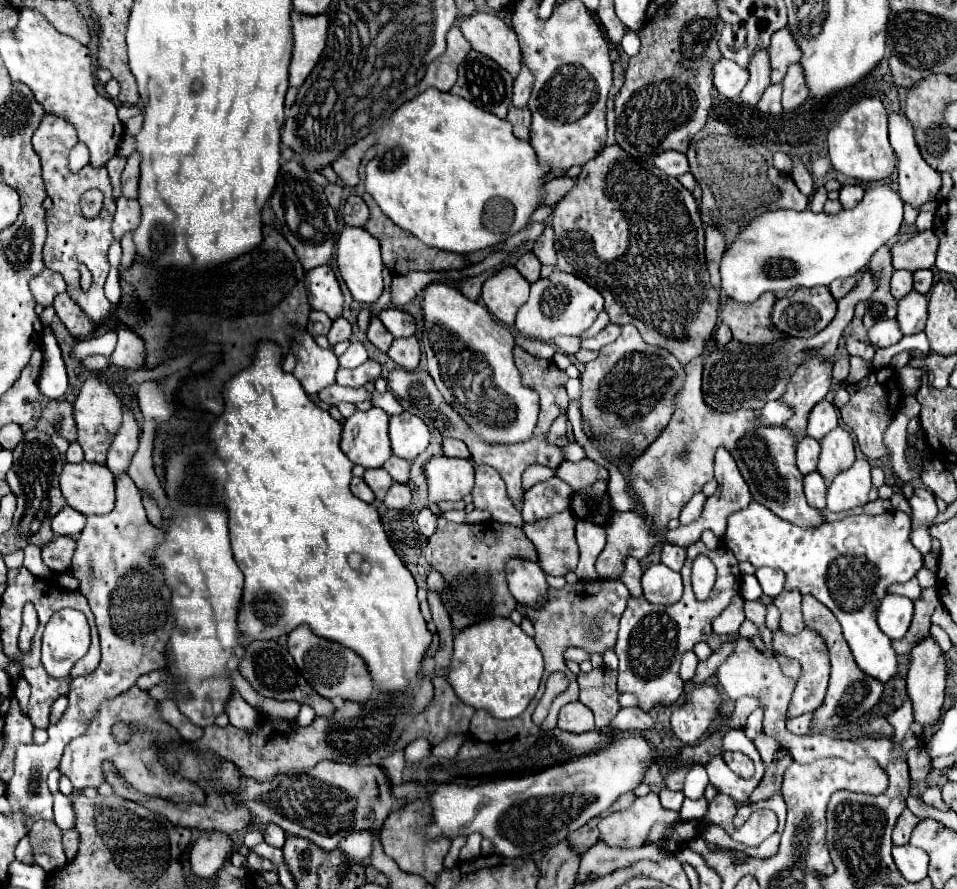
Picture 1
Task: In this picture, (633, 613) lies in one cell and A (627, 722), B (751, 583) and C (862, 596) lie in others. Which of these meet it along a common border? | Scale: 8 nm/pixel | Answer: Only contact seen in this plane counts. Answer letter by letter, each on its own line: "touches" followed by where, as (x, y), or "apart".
A: touches (643, 709)
B: touches (740, 583)
C: touches (731, 551)

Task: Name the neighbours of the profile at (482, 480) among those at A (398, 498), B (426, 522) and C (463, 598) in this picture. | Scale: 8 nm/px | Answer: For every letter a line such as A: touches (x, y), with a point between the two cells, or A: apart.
A: apart
B: apart
C: touches (506, 523)

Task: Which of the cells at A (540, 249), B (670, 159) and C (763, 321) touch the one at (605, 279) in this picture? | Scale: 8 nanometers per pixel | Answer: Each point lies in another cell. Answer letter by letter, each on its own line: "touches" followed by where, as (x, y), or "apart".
A: touches (554, 242)
B: touches (663, 171)
C: touches (718, 310)

